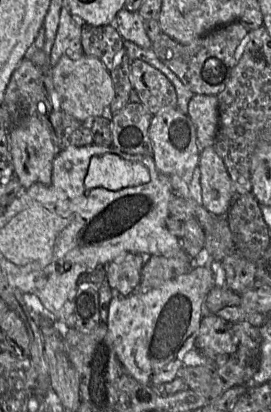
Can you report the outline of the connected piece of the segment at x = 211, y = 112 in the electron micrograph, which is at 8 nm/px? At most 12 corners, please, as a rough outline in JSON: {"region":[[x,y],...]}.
{"region":[[194,94],[188,115],[200,152],[214,146],[217,95]]}

